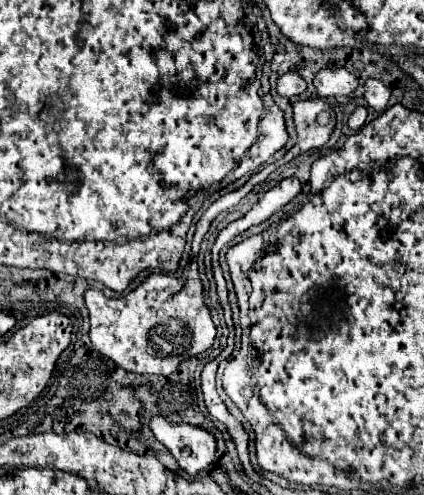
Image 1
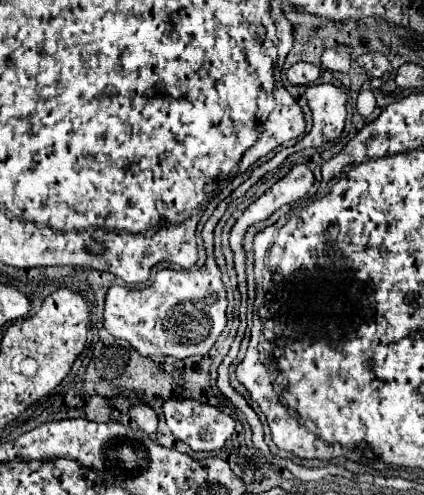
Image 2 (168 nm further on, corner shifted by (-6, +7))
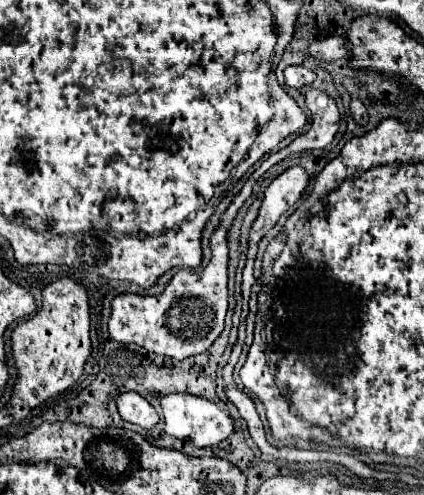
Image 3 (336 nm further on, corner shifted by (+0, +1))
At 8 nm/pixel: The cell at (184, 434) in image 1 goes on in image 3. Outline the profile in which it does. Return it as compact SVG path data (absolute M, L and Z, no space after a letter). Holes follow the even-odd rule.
M172 393L160 399L164 411L164 431L176 439L190 439L196 447L210 447L226 439L234 431L234 419L204 397L188 393Z

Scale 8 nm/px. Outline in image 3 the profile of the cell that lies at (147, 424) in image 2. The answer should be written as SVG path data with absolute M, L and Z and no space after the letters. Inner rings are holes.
M128 391L116 397L116 407L122 415L124 421L136 423L144 429L152 429L158 423L158 413L156 409L136 391Z

